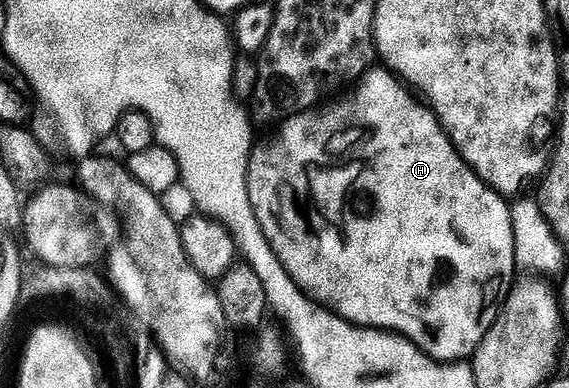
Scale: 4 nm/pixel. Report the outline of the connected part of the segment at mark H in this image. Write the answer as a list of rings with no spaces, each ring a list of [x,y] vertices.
[[[374,66],[356,81],[354,88],[357,89],[346,100],[334,99],[329,102],[334,104],[326,103],[310,108],[308,112],[300,112],[290,120],[282,120],[274,136],[266,140],[258,139],[254,143],[249,156],[247,190],[255,218],[259,218],[259,226],[263,234],[267,234],[267,242],[271,242],[271,250],[275,250],[279,262],[283,262],[291,278],[305,291],[306,296],[358,328],[375,328],[412,340],[432,360],[468,361],[483,342],[489,327],[497,321],[499,305],[514,287],[513,275],[519,272],[515,258],[514,213],[511,208],[509,213],[505,205],[508,204],[506,197],[494,192],[475,175],[449,140],[440,120],[394,73],[384,67]]]

